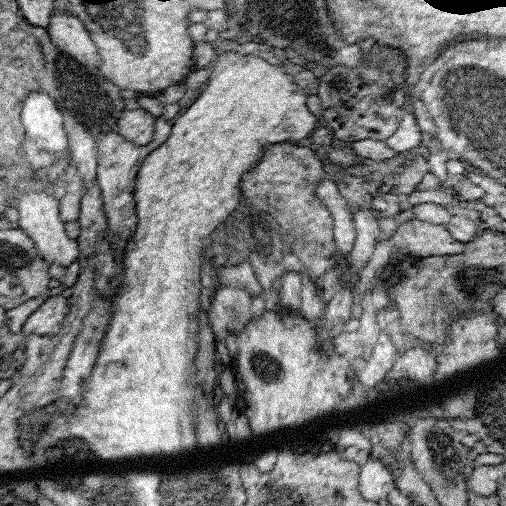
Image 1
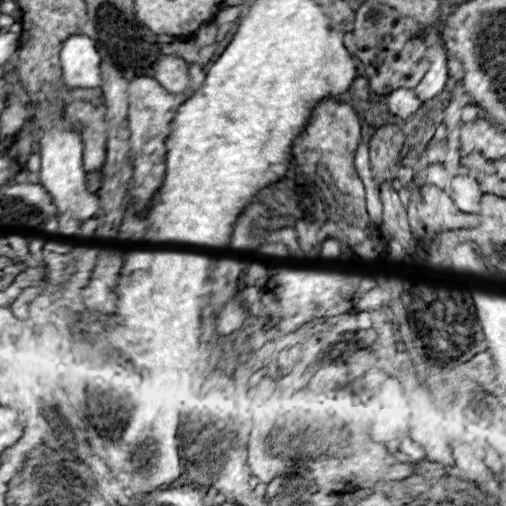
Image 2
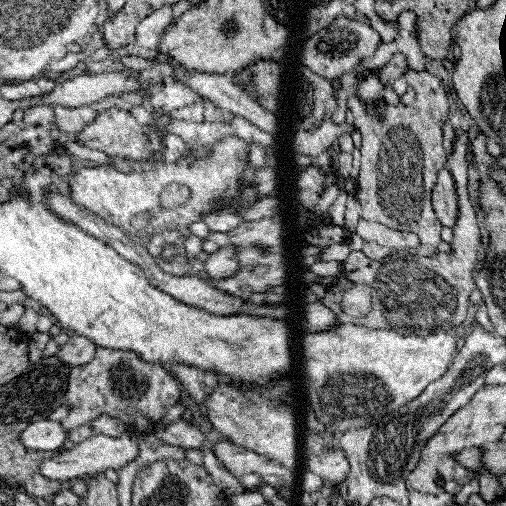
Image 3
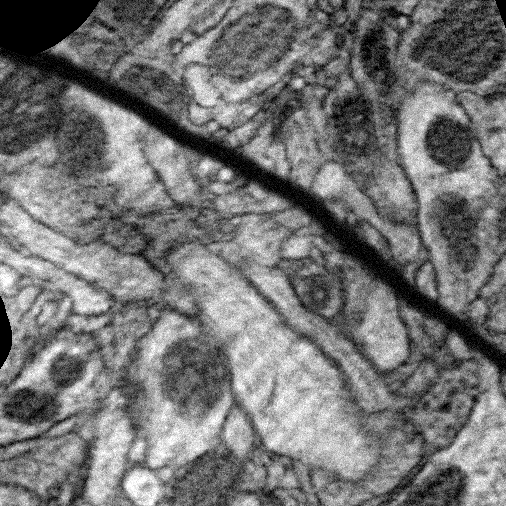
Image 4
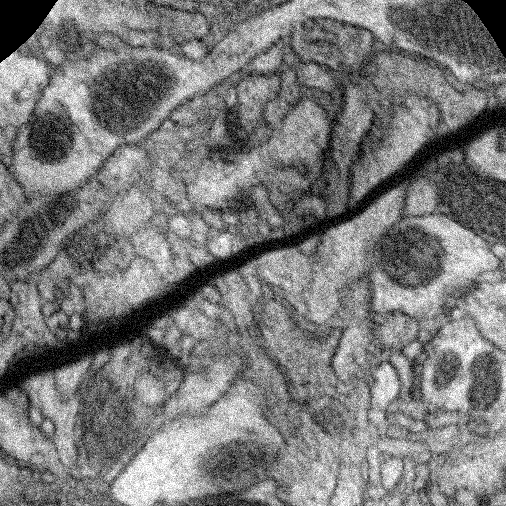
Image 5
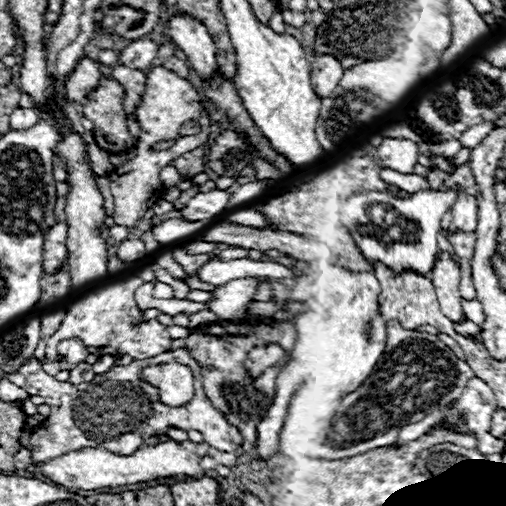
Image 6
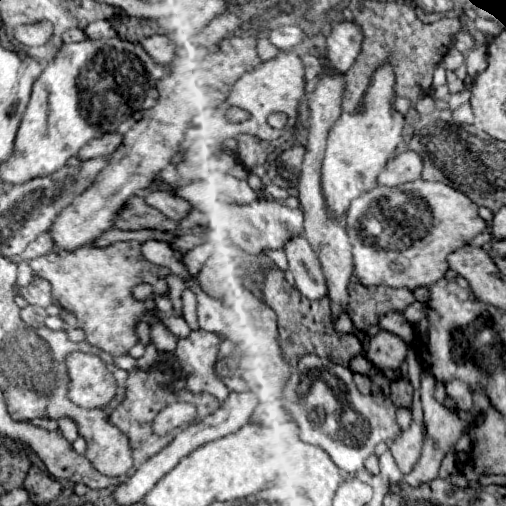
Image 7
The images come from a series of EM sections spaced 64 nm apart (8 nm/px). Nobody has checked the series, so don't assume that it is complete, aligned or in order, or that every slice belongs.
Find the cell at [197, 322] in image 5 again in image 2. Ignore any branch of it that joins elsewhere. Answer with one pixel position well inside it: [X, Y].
[228, 320]

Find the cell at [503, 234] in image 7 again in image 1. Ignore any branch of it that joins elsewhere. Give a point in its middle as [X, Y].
[42, 119]

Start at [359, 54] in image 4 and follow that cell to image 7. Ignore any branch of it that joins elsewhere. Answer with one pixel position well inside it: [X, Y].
[7, 224]

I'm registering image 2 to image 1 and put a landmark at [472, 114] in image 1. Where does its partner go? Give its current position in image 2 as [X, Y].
[502, 53]

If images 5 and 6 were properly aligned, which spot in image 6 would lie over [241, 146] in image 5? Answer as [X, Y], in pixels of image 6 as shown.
[128, 154]

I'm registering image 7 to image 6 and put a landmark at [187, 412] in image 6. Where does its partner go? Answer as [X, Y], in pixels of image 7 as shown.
[87, 424]

